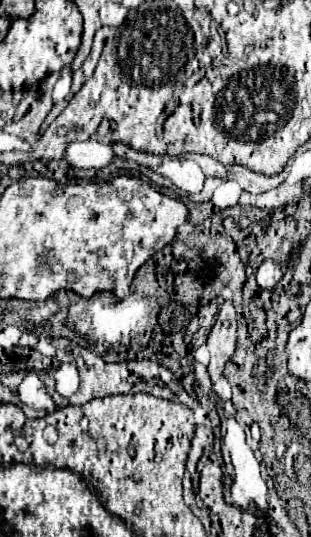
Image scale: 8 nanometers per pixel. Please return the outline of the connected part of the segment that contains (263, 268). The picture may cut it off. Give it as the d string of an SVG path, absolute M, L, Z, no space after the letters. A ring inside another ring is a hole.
M266 259L260 267L258 267L258 271L256 271L256 281L258 281L258 285L262 287L262 289L274 289L276 287L276 283L282 279L282 269L280 269L280 265L276 263L276 261L272 261L272 259Z

